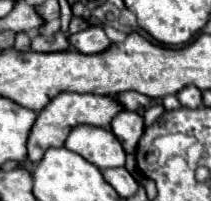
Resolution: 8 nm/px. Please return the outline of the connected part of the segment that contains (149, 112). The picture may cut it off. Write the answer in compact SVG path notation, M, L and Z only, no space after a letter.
M159 102L153 104L153 106L149 106L149 108L145 110L145 114L143 114L143 118L145 118L145 126L151 126L163 112L165 112L165 108L163 108Z

